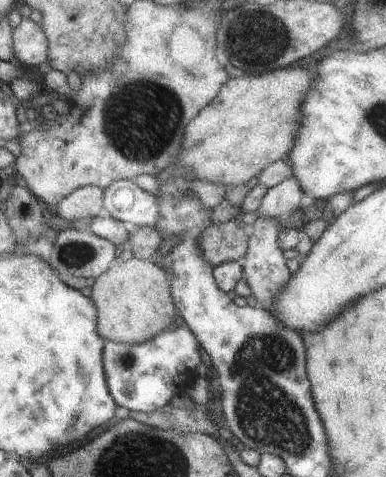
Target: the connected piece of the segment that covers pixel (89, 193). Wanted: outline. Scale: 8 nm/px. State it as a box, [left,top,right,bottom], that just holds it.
[51,186,103,223]

